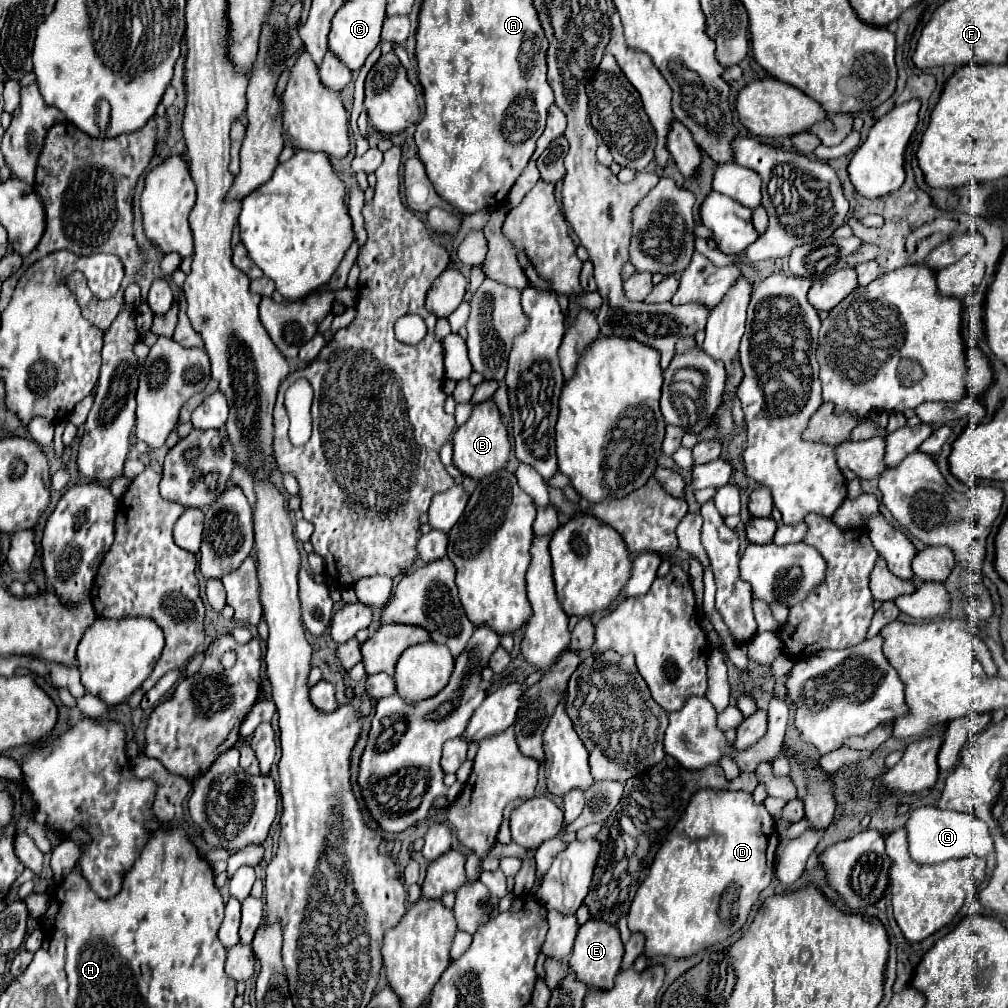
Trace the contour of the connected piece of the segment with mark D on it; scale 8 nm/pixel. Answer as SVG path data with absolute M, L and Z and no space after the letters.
M696 792L684 812L684 818L680 818L676 830L666 836L666 842L658 850L650 866L650 874L638 888L628 912L630 932L640 932L646 936L644 956L690 958L696 952L724 942L728 936L736 934L746 924L748 914L760 892L772 882L776 846L776 824L772 822L768 810L752 800L750 792Z

